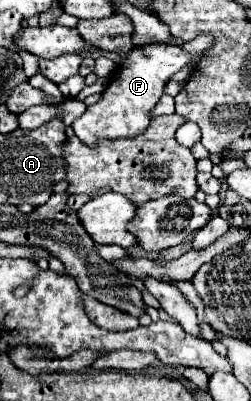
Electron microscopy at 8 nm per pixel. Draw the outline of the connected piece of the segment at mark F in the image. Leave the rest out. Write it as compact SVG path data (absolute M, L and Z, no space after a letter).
M156 43L134 47L120 63L120 69L116 69L116 73L112 75L106 91L102 93L102 99L96 105L90 105L86 113L72 123L74 134L88 147L98 147L102 139L112 141L138 137L150 125L150 113L160 101L170 77L184 67L196 67L202 57L204 53L184 51L180 45Z

